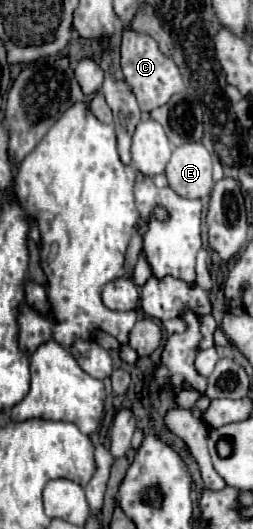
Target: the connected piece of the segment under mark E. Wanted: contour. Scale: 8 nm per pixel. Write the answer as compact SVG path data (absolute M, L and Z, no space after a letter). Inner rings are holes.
M200 142L178 146L164 174L168 186L182 198L206 198L214 186L212 158Z

